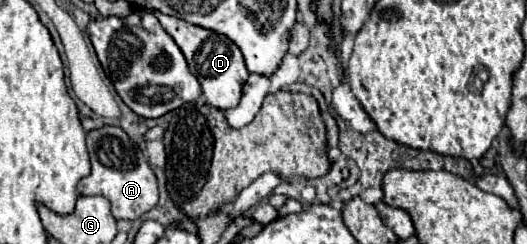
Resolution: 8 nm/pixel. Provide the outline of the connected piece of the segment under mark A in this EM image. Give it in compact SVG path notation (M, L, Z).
M105 125L87 133L87 151L91 157L91 175L77 183L79 195L103 195L111 201L115 219L139 219L157 205L157 179L141 149L129 135L115 125Z

